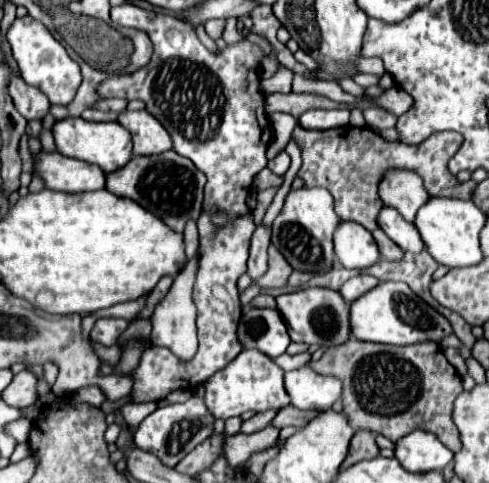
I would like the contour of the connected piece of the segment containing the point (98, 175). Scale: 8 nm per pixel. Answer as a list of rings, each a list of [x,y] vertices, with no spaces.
[[[42,150],[34,160],[34,172],[44,180],[46,188],[58,190],[58,192],[88,192],[88,190],[104,188],[104,172],[98,166],[62,156],[60,152],[44,152]]]

